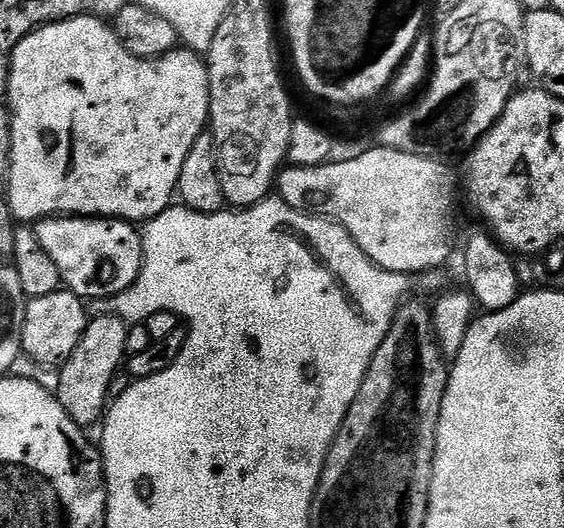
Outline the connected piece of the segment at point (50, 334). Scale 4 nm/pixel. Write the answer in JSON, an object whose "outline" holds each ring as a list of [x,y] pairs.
{"outline":[[[58,290],[51,294],[43,294],[43,298],[26,299],[23,330],[21,331],[21,351],[35,363],[46,368],[56,369],[64,364],[67,358],[79,346],[79,338],[83,338],[85,327],[90,317],[85,316],[86,301],[68,290]]]}

